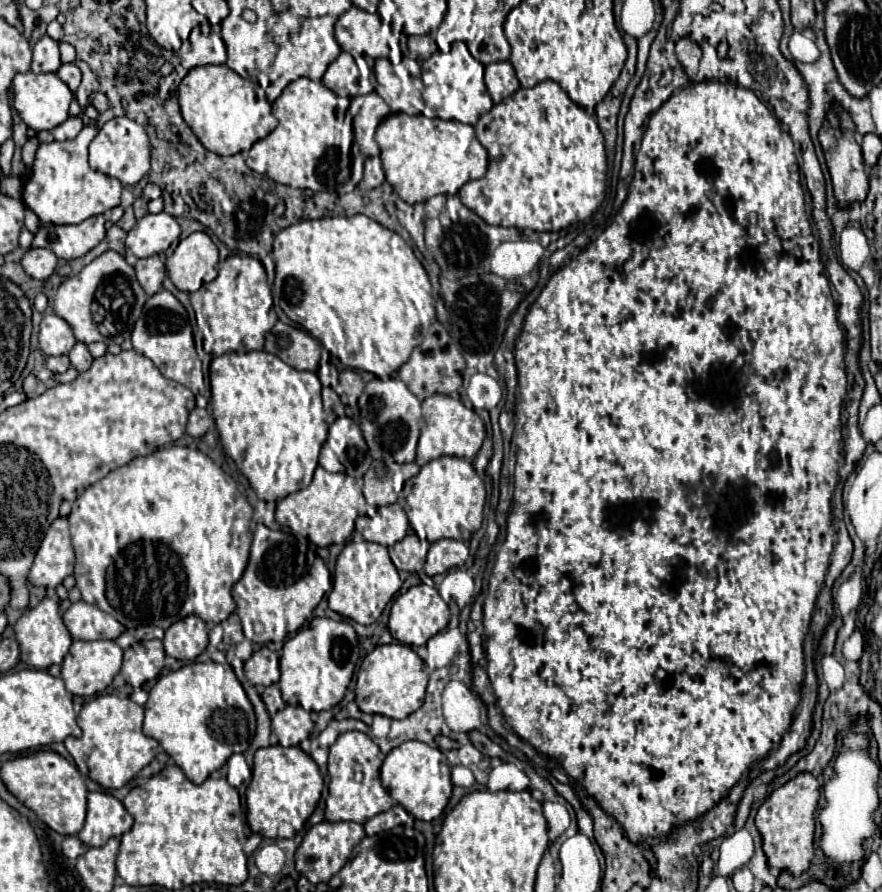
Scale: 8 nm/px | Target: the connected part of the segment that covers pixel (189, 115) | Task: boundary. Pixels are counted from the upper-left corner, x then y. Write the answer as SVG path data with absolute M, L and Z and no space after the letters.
M200 66L186 74L178 88L182 117L196 138L220 156L250 150L252 144L268 136L278 125L268 100L258 100L252 80L246 80L228 66Z

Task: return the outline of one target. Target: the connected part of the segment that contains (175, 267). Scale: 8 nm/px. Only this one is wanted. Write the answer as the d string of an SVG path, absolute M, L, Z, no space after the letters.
M194 232L186 240L180 240L174 254L166 260L166 270L174 286L182 292L196 292L204 282L210 282L218 274L218 248L206 232Z

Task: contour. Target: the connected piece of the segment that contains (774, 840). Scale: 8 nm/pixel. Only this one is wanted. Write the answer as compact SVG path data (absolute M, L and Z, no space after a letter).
M800 772L784 786L776 788L764 804L758 808L756 826L764 840L764 852L768 864L778 870L788 870L794 876L800 876L808 870L810 860L814 858L814 830L816 830L816 804L820 796L820 782L810 772Z

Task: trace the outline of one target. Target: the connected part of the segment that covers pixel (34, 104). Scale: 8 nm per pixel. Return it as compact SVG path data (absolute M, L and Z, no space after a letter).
M28 70L24 74L14 76L12 88L14 88L14 108L18 110L20 118L24 120L24 124L28 128L34 128L36 132L52 130L70 118L68 108L72 102L72 90L56 74L38 74L36 76L34 72Z

